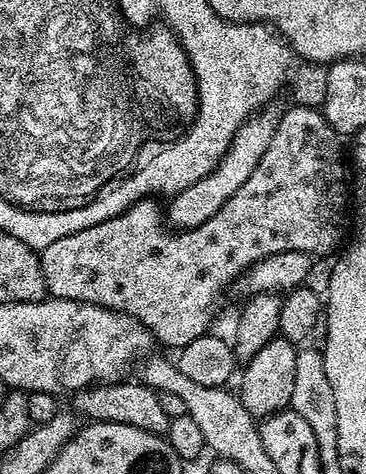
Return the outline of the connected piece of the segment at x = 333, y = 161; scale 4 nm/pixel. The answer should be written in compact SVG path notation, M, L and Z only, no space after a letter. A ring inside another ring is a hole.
M300 104L288 107L279 120L273 142L269 142L269 150L265 150L257 170L249 174L249 182L209 222L196 228L169 230L164 209L148 198L137 201L129 210L117 214L117 218L49 242L39 252L48 297L124 312L146 326L165 347L178 350L189 346L193 338L208 335L211 311L218 306L235 275L246 273L258 260L273 254L309 252L312 257L323 258L338 246L343 236L343 219L349 216L349 164L343 161L342 143L320 109Z

